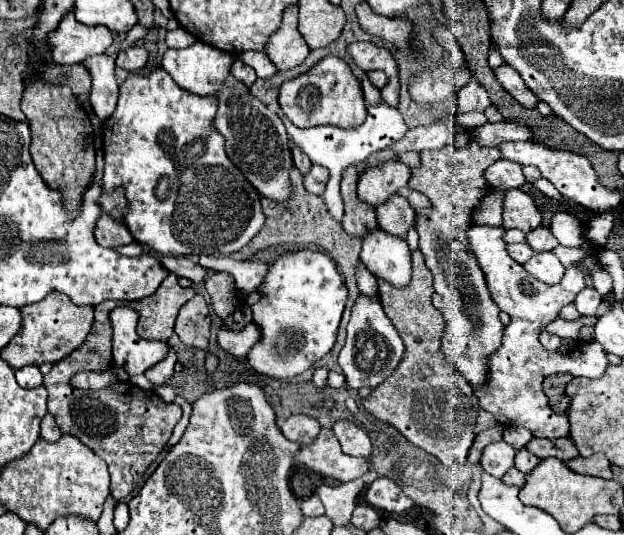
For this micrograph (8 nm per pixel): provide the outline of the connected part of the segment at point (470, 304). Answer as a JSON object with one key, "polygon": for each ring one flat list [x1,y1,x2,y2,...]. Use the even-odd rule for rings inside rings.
{"polygon":[[469,142,465,148,453,148,453,146,443,146,441,150,425,150,421,154,421,166,413,170,411,180,409,180,409,188,415,188,419,192,423,192,433,208,425,214,417,216,417,234,419,234,419,250,425,256,425,264,431,270,433,278,435,278,435,292,439,292,443,296,445,308,443,308,443,316,445,316,445,336,443,336,443,350,447,354,447,358,455,364,455,368,469,380,469,384,475,386,483,386,483,382,487,380,487,358,491,358,491,354,501,346,501,338,503,338,503,324,499,320,499,306,495,306,495,302,491,302,491,294,487,290,483,272,473,256,473,252,467,246,467,238,465,238,465,230,471,222,471,210,481,202,481,198,487,194,489,186,483,178,483,172,487,166,491,166,493,162,497,162,499,156,499,148,481,148,475,142]]}

